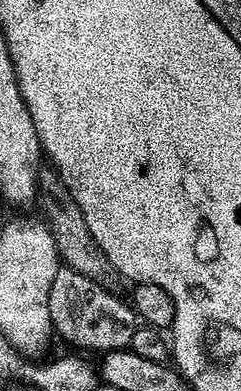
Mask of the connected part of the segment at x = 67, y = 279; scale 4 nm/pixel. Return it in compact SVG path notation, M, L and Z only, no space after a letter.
M62 265L55 272L55 280L51 284L49 307L53 329L61 334L73 346L78 346L78 351L123 350L131 344L131 336L137 330L139 319L133 313L133 307L128 301L120 298L120 293L103 288L95 284L87 276L75 272L70 266Z

